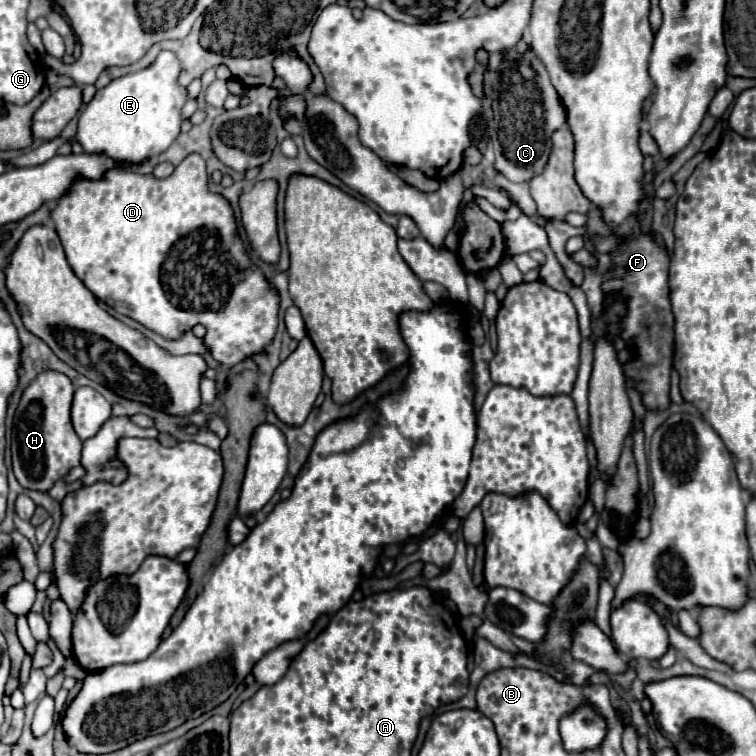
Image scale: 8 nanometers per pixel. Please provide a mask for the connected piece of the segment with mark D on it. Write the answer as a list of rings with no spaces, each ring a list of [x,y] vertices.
[[[189,155],[185,157],[175,171],[165,177],[165,179],[155,179],[153,175],[141,175],[141,173],[133,173],[133,171],[123,171],[123,169],[111,169],[105,173],[105,177],[101,181],[77,181],[67,195],[63,195],[55,209],[51,211],[51,219],[55,225],[55,231],[65,247],[65,255],[69,261],[69,267],[73,269],[73,273],[83,281],[83,285],[103,303],[107,303],[109,307],[113,307],[117,313],[127,315],[135,321],[139,321],[141,325],[153,329],[155,333],[167,337],[167,339],[177,339],[181,337],[185,331],[189,331],[191,327],[195,327],[197,323],[201,323],[207,329],[207,341],[205,347],[211,351],[213,359],[223,361],[223,363],[239,363],[241,359],[247,359],[259,351],[265,351],[265,347],[273,341],[275,331],[277,331],[277,317],[279,317],[279,293],[273,287],[273,283],[263,275],[263,271],[251,261],[249,253],[245,251],[245,245],[241,245],[241,239],[237,235],[237,221],[235,221],[235,213],[231,203],[219,195],[219,193],[211,193],[205,181],[205,161],[201,155]]]

